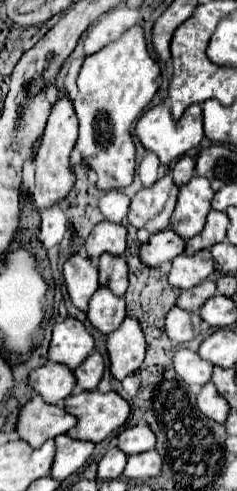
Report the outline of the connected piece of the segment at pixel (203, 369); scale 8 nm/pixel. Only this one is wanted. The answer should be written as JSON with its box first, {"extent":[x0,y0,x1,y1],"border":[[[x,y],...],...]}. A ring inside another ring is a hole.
{"extent":[174,348,214,388],"border":[[[182,348],[174,354],[174,368],[186,384],[200,388],[206,382],[210,382],[210,374],[212,374],[214,366],[210,362],[202,360],[196,352]]]}

